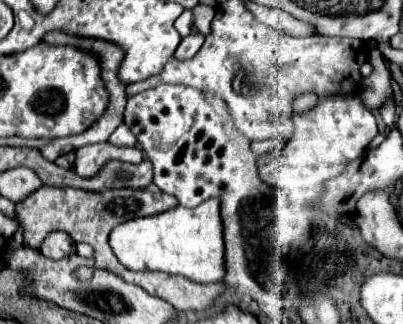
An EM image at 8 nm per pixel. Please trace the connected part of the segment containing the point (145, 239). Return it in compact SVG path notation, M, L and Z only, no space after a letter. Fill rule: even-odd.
M219 199L203 201L193 209L177 205L159 215L125 221L111 231L109 243L117 259L133 271L163 271L189 277L197 283L217 283L225 277L225 241Z

